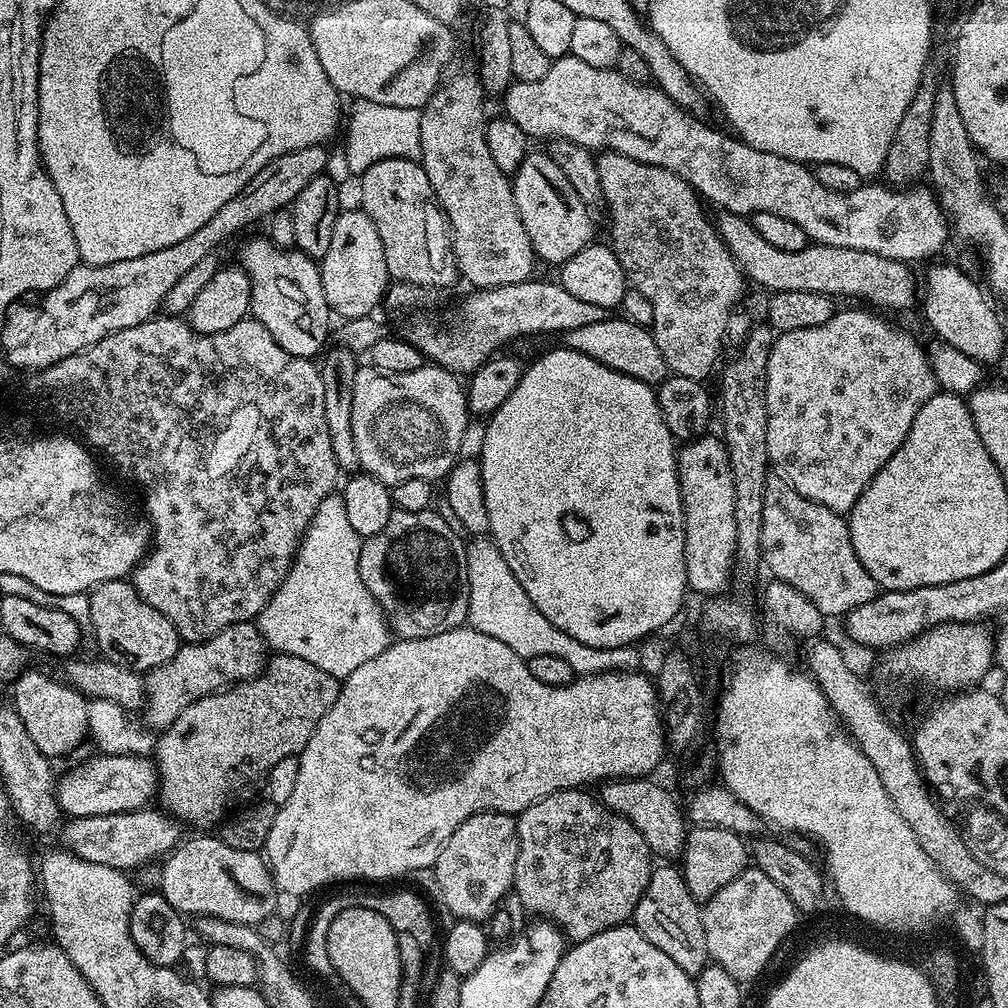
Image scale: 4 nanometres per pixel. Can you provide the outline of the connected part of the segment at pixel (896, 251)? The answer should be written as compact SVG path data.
M571 54L553 59L538 82L516 80L504 93L502 103L506 115L518 122L529 138L541 136L544 142L553 138L569 140L589 150L617 152L650 166L662 166L682 177L709 205L717 204L717 209L747 217L754 212L782 214L782 218L790 218L790 222L802 226L809 241L818 244L866 250L882 258L917 262L934 255L947 242L948 232L950 236L949 217L931 187L864 182L853 192L835 192L818 182L815 171L809 165L752 148L735 135L727 131L719 132L704 124L708 122L701 122L682 111L665 92L652 84L635 84L615 68L595 68Z

